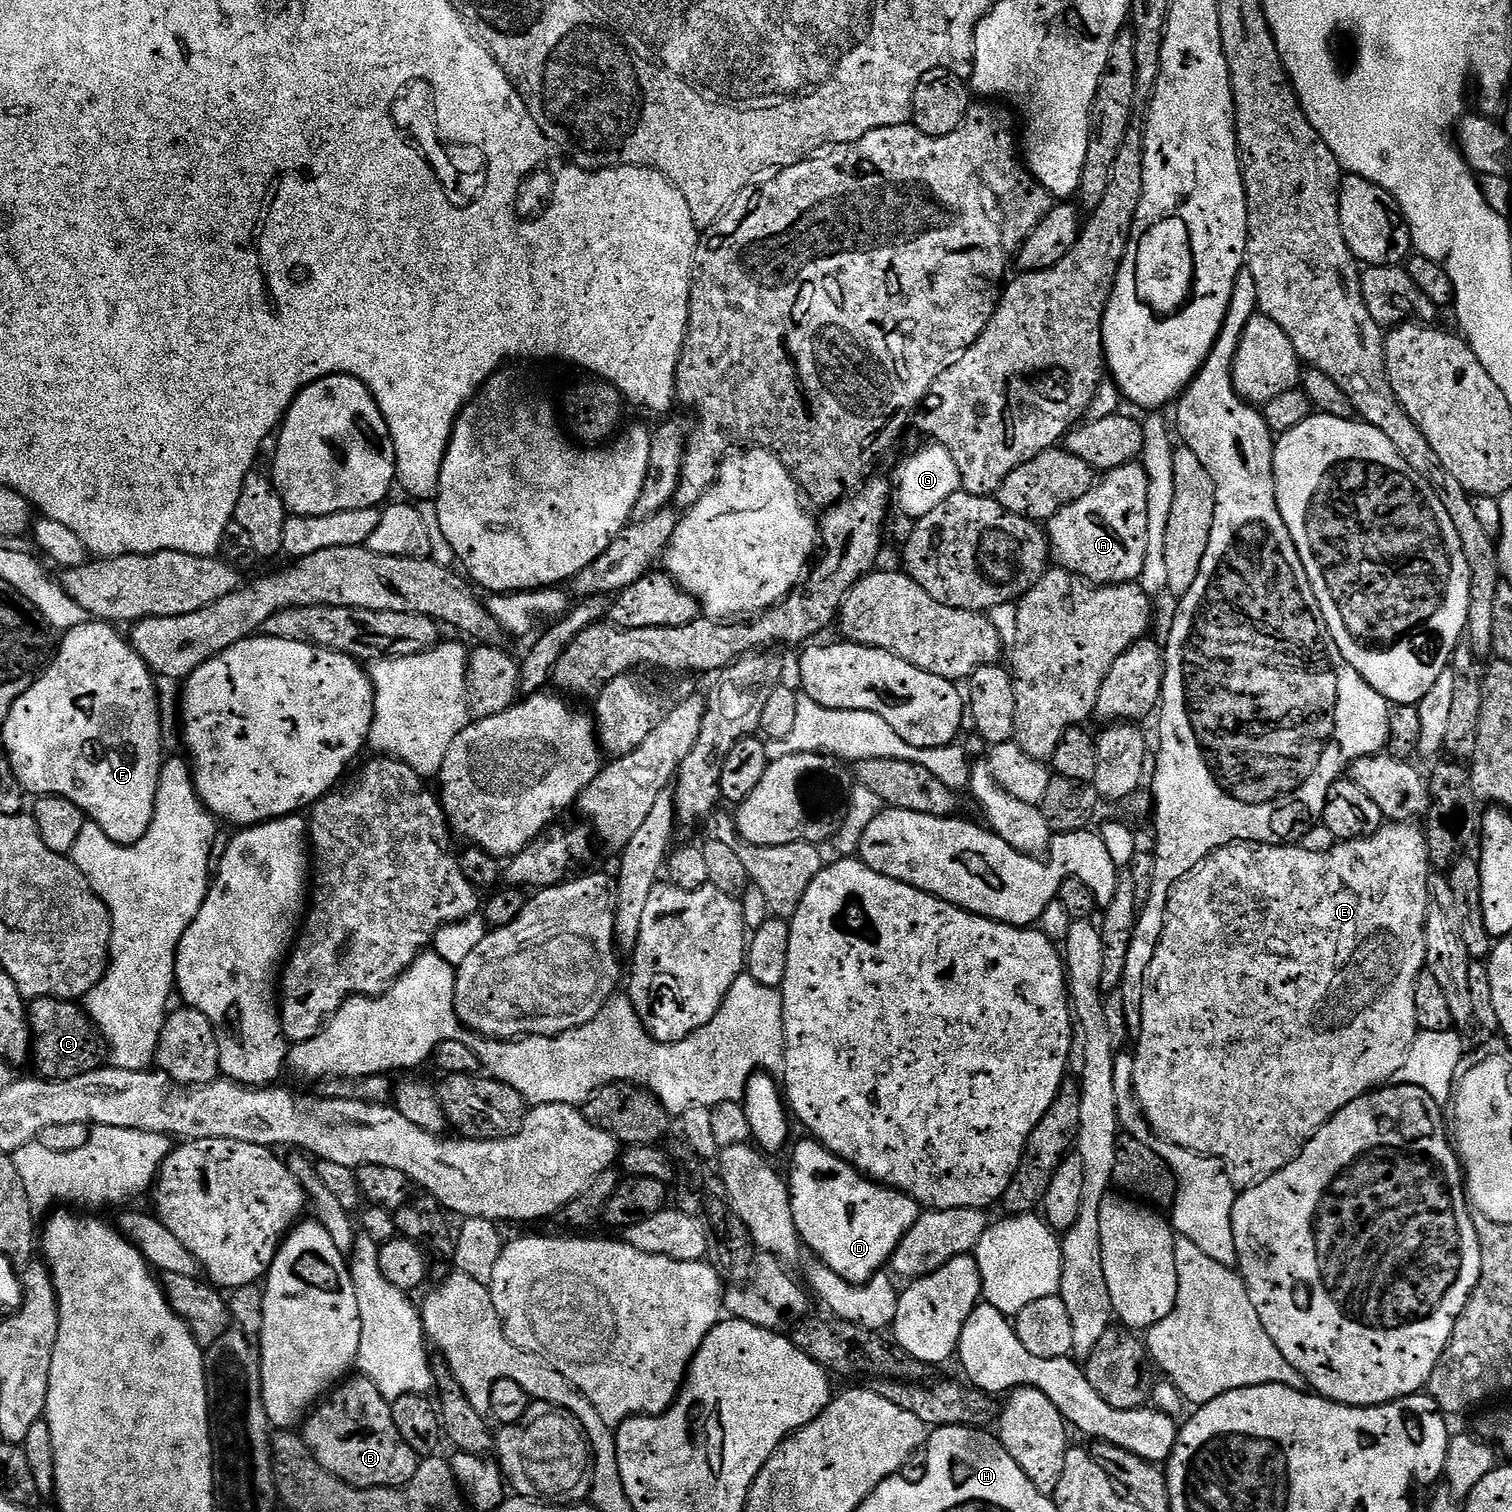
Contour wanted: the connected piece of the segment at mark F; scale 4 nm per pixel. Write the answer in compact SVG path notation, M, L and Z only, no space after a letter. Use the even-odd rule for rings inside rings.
M91 622L63 633L64 641L61 644L59 641L58 651L55 653L54 659L44 669L40 678L32 683L30 690L26 690L26 694L22 694L16 699L10 714L2 721L2 728L4 728L2 746L8 752L8 761L11 762L14 774L25 793L32 795L33 792L33 797L36 798L42 796L66 798L77 804L83 810L85 817L91 818L99 824L106 834L106 838L110 838L116 844L137 844L146 834L146 830L150 830L150 822L154 818L156 795L160 785L160 772L164 768L166 759L166 753L164 753L164 724L160 721L160 696L156 693L157 677L152 669L148 667L146 661L132 649L131 643L125 637L123 640L112 628L115 627L108 622Z

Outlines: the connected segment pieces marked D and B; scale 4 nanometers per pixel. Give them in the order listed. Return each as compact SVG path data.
M803 1138L791 1149L792 1152L792 1176L787 1177L788 1193L792 1195L792 1213L794 1214L794 1226L798 1230L800 1239L805 1249L812 1248L817 1261L823 1262L834 1270L846 1282L851 1284L865 1284L871 1276L877 1275L880 1268L891 1261L897 1246L902 1238L918 1222L922 1215L921 1205L916 1203L904 1192L896 1188L887 1188L884 1184L868 1179L852 1164L847 1164L842 1158L838 1158L817 1140Z
M357 1375L356 1380L352 1379L345 1379L303 1421L304 1444L312 1451L320 1465L326 1470L330 1470L330 1474L342 1478L347 1484L352 1484L356 1488L400 1488L412 1481L420 1465L421 1457L417 1456L414 1450L410 1450L410 1446L406 1446L402 1434L398 1434L398 1426L394 1426L392 1405L380 1393L378 1386L374 1386L374 1382L370 1382L365 1376Z

